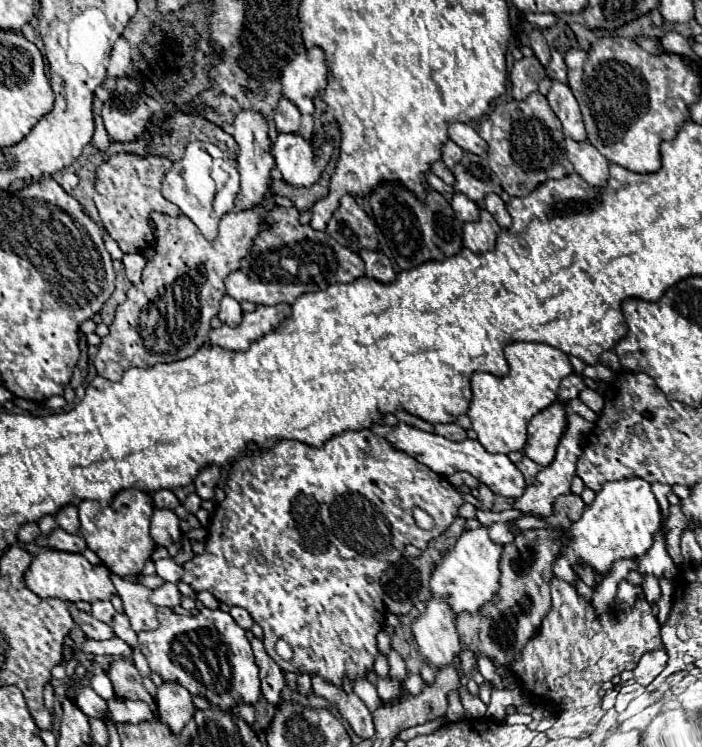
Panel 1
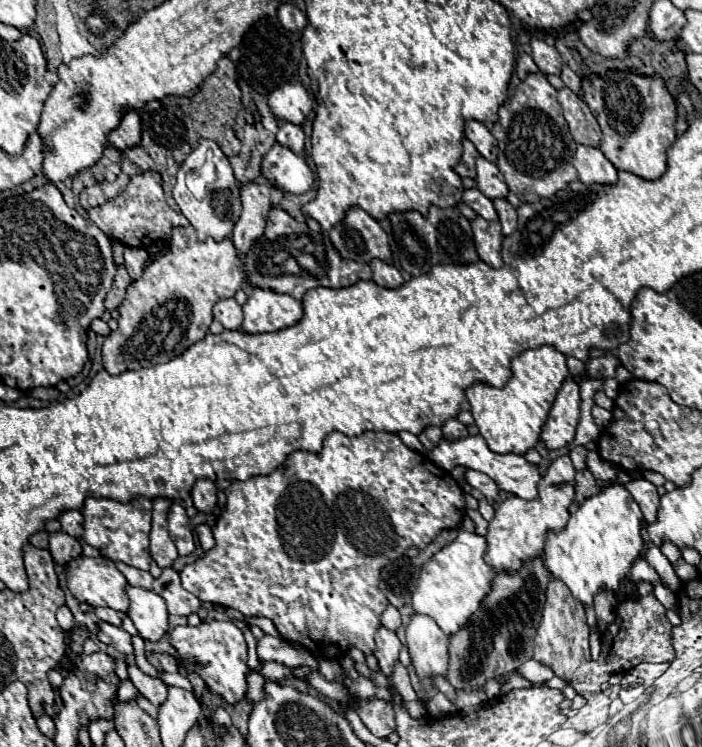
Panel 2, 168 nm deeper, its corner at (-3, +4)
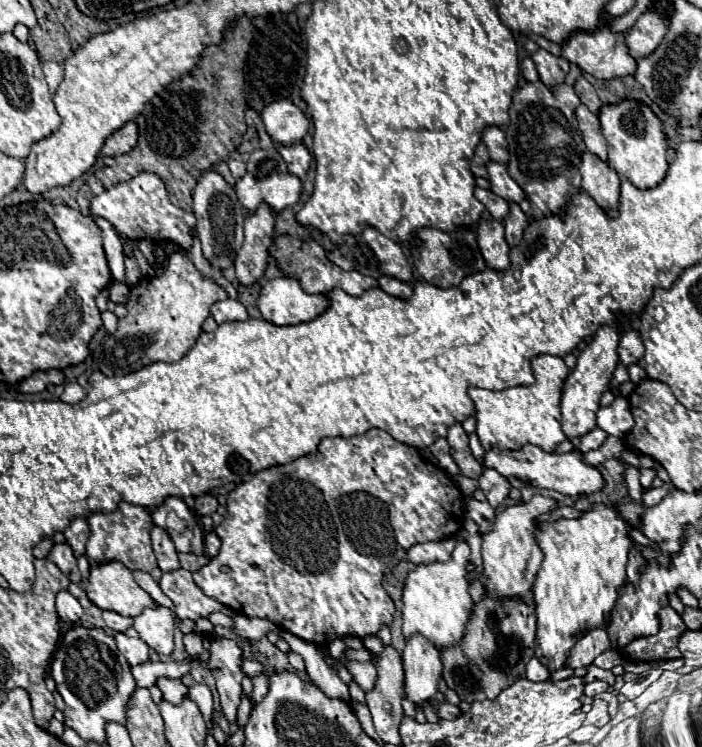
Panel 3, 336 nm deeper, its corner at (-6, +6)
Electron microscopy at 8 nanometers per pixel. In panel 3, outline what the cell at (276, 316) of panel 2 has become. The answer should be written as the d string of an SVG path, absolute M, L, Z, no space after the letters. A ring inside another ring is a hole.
M275 278L261 288L257 306L265 320L285 326L317 318L329 308L329 298L325 294L307 294L295 278Z

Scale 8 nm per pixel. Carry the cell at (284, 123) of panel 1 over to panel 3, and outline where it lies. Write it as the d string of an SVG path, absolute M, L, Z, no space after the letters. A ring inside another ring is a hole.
M297 144L297 146L283 146L279 148L289 172L293 172L293 176L297 176L299 180L305 180L305 174L309 170L309 162L311 162L311 156L307 152L307 148L303 144Z

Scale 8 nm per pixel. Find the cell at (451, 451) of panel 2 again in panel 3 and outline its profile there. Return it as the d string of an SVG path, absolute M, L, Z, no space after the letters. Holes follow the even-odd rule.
M527 444L527 446L523 446L523 450L517 450L517 452L493 448L485 454L483 466L485 468L495 468L505 478L517 476L521 480L531 482L537 488L557 490L557 492L567 494L567 496L593 494L593 492L599 492L605 486L601 470L597 466L585 464L581 450L571 450L571 452L565 452L565 454L557 454L557 452L545 452L545 450L541 450L533 444Z

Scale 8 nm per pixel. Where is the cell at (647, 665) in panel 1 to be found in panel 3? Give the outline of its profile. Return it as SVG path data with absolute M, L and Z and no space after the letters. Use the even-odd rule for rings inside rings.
M665 670L657 682L653 682L641 696L637 696L637 698L633 700L635 706L643 712L649 704L659 702L659 700L671 696L671 694L675 692L675 688L677 688L677 680L679 680L679 674L677 674L677 672Z

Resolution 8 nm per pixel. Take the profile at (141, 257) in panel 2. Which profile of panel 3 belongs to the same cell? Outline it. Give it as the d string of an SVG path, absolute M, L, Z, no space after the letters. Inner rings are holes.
M125 256L125 284L127 286L135 286L141 278L141 272L139 272L139 266L135 260L131 260L129 256Z

